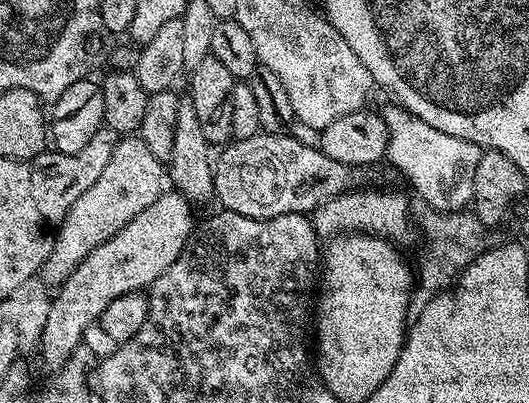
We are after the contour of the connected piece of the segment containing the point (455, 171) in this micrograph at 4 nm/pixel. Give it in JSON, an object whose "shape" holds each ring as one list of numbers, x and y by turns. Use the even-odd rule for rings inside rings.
{"shape":[[396,103,382,108,380,115,387,123,389,136,384,160,390,161,409,179,410,187,421,196,420,200,439,211,466,208,473,200,475,170,483,152,481,146,467,139,455,139,455,135,447,135,447,131,431,127,431,123,423,123,423,119]]}

